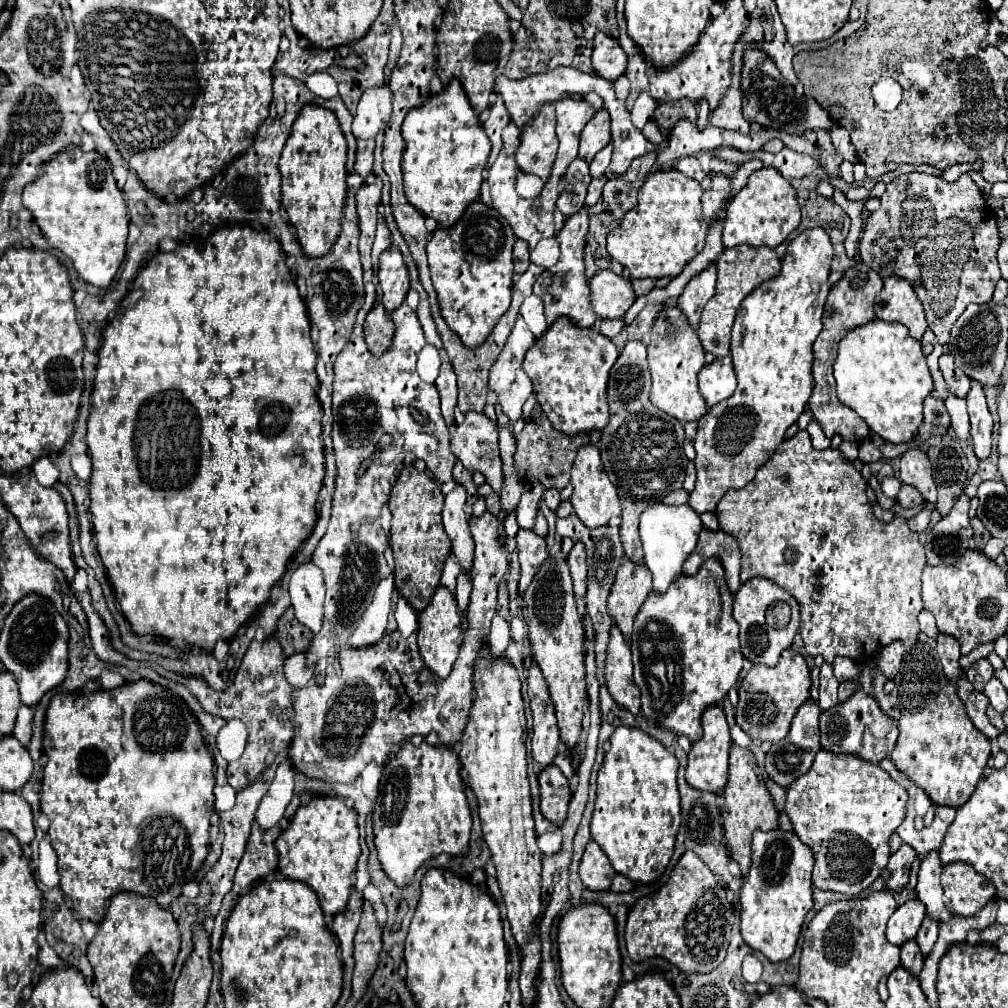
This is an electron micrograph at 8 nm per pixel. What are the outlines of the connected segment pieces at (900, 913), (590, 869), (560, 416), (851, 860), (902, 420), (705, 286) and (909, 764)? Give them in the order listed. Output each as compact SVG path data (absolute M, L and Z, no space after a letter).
M908 900L890 916L886 940L892 942L894 946L902 946L904 942L914 940L924 916L926 916L924 904L920 900Z
M590 842L582 856L580 878L588 890L594 890L594 892L610 890L614 870L608 862L608 856L600 850L600 846L596 842Z
M558 318L542 338L534 342L534 346L526 352L524 370L534 382L534 392L538 398L538 404L542 412L550 418L554 430L560 430L562 434L576 436L580 432L592 432L602 430L608 424L608 374L612 364L618 358L618 350L612 344L610 338L602 336L594 328L578 328L568 318Z
M820 750L812 768L788 786L786 814L790 816L798 838L812 850L814 870L812 884L820 890L842 892L848 898L864 892L888 866L890 834L902 824L906 814L908 792L894 782L878 764L864 762L852 754L832 754Z
M874 320L848 332L834 362L836 394L852 408L868 428L892 444L910 442L924 420L922 402L934 390L934 382L922 352L922 344L908 334L904 324Z
M710 266L702 274L694 276L678 296L678 308L682 310L692 328L698 328L702 308L714 296L714 284L716 284L716 266Z
M946 684L938 698L922 712L904 714L898 720L898 728L900 736L890 756L896 768L914 784L922 786L932 804L952 808L962 806L972 796L984 774L992 744L968 718L954 686Z

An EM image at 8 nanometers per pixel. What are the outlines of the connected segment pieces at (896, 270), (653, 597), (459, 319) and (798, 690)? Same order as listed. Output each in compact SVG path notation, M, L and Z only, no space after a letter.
M912 172L898 176L886 186L880 198L882 206L870 214L862 240L858 244L858 254L864 264L874 268L882 278L902 276L906 278L920 298L930 330L940 344L946 344L950 330L968 304L984 304L992 300L994 286L1000 280L1000 268L996 252L1000 248L1000 236L994 212L986 206L984 194L974 184L974 180L964 174L958 182L950 184L940 176L928 176L922 172Z
M710 558L698 574L682 574L664 594L652 592L634 622L632 662L634 682L642 692L642 714L678 736L688 736L690 742L702 738L702 712L726 698L742 670L732 600L722 564Z
M472 202L452 228L438 228L428 240L428 264L442 318L466 348L480 346L510 306L514 242L510 224L482 202Z
M788 648L782 652L778 666L752 666L752 670L742 680L738 694L740 700L736 706L736 724L752 740L778 742L788 734L796 710L810 698L810 668L800 652Z

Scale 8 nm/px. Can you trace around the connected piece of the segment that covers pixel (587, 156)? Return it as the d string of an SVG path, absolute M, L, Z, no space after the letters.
M602 108L594 114L594 118L586 124L582 132L580 158L584 158L590 164L594 156L608 144L610 144L610 118L608 112Z

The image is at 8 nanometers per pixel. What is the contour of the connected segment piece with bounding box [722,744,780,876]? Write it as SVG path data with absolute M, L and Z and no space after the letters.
M736 744L730 750L730 780L722 792L722 798L724 798L724 808L722 808L724 836L730 848L730 858L740 866L742 876L746 876L750 870L750 858L752 858L752 834L756 830L778 830L780 812L776 810L770 798L766 780L758 772L756 758L752 756L752 752Z

